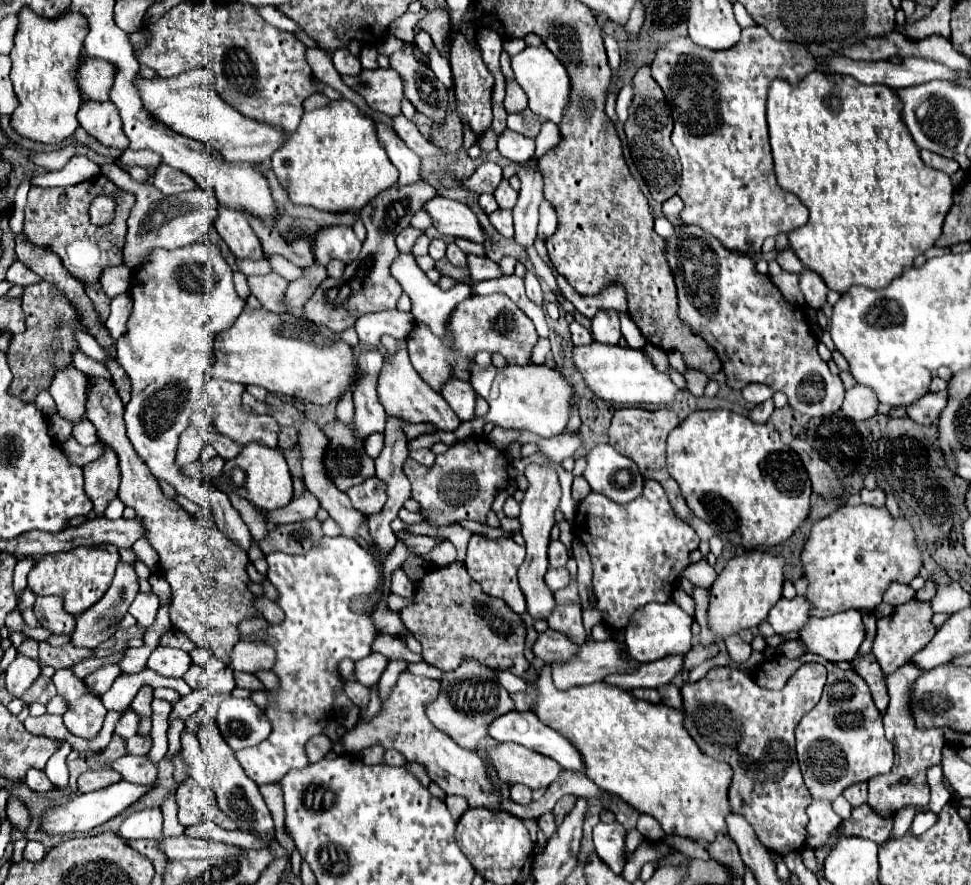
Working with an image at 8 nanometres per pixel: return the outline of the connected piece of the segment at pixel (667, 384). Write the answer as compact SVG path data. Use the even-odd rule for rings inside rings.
M593 341L591 345L575 347L573 361L575 361L575 367L583 373L589 389L597 397L609 403L619 403L619 405L653 403L657 407L665 407L675 401L677 393L681 393L681 387L677 387L667 373L659 371L641 349L605 345L605 343Z

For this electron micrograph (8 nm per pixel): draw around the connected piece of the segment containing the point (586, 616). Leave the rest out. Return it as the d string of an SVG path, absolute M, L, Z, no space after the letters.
M595 608L583 610L582 621L587 633L587 641L592 641L591 630L595 624L602 622L602 614Z

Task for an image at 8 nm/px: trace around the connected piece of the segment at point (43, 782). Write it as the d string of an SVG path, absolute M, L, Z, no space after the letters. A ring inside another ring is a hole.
M29 769L29 771L27 771L27 775L25 775L25 783L27 783L27 787L29 787L29 789L39 791L39 793L53 789L51 781L49 781L49 779L45 777L45 773L43 773L43 771L39 771L39 769Z

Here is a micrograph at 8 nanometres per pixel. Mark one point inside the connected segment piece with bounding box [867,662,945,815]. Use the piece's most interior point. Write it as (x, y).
(916, 750)

